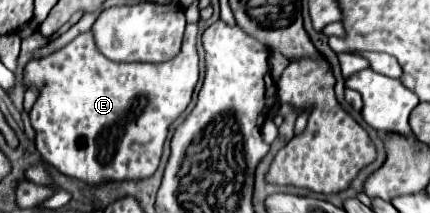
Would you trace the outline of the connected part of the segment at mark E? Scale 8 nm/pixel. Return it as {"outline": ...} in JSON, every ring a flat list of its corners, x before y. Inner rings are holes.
{"outline":[[189,23,181,53,165,63,113,63,91,43,91,31,81,33,63,49,49,57,35,59,25,69,29,87,39,87,41,95,31,109,31,125,37,131,37,151,59,173,87,185,107,185,119,181,141,181,151,177,161,161,169,125,187,109,199,81,197,23]]}

